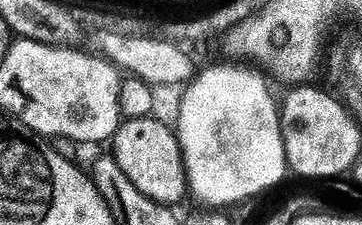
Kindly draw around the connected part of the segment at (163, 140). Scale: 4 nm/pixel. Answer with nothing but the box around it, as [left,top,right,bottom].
[114,116,189,207]

